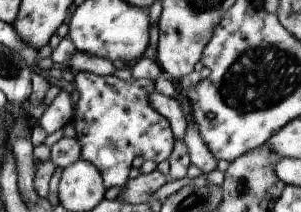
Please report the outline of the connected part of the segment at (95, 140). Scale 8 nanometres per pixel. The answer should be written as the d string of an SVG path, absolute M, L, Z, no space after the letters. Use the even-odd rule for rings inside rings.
M80 71L74 78L78 99L66 125L70 124L75 130L75 139L80 147L79 158L96 168L105 189L120 189L123 186L128 179L134 156L141 156L144 161L151 160L156 164L167 160L175 138L166 118L150 106L149 96L155 91L154 81L134 78L123 81L114 75L98 76L88 71Z

